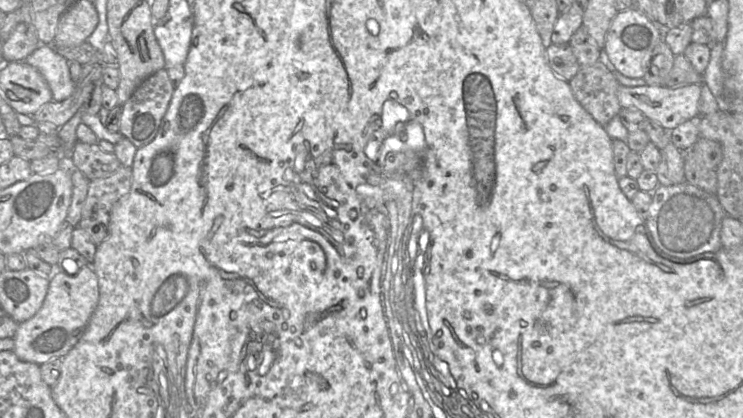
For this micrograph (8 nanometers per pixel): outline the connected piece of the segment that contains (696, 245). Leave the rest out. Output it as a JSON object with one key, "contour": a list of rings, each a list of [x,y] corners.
{"contour":[[[683,181],[671,186],[659,185],[651,195],[652,201],[644,220],[659,255],[672,261],[685,261],[723,249],[721,227],[727,214],[716,194],[708,193]]]}

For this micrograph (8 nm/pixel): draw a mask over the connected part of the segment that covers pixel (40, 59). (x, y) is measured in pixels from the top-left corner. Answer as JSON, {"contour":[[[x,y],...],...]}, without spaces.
{"contour":[[[41,44],[25,61],[35,67],[47,81],[53,101],[62,101],[70,97],[75,89],[69,61],[47,44]]]}

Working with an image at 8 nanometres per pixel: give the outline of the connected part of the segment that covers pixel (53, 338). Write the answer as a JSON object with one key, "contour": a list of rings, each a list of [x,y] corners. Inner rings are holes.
{"contour":[[[91,265],[74,275],[54,271],[49,278],[49,288],[41,308],[33,317],[19,324],[12,338],[15,355],[23,361],[38,365],[51,359],[62,360],[77,345],[99,301],[99,281]]]}

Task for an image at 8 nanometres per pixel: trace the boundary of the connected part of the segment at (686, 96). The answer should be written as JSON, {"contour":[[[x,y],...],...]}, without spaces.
{"contour":[[[688,84],[674,87],[663,86],[618,86],[617,96],[622,108],[636,108],[640,110],[646,119],[660,124],[667,130],[672,130],[685,121],[699,116],[699,104],[701,97],[700,84]]]}

